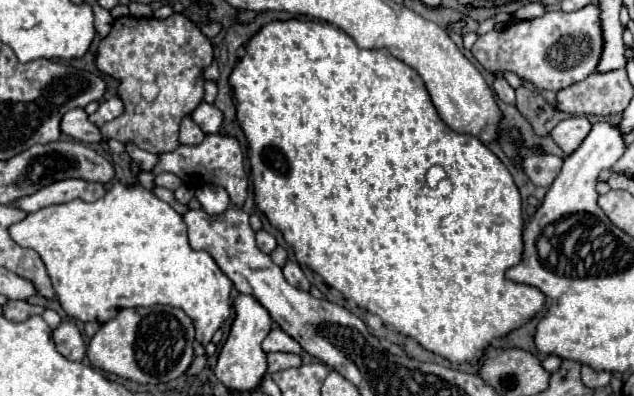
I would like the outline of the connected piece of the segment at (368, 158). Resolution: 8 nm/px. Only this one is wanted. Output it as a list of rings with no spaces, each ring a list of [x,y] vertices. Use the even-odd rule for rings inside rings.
[[[270,21],[246,45],[244,57],[230,75],[230,87],[236,99],[236,117],[250,143],[250,165],[256,207],[278,227],[286,243],[294,249],[300,265],[318,273],[326,285],[336,287],[360,307],[378,315],[386,325],[394,325],[400,333],[414,337],[428,351],[446,357],[452,363],[476,363],[486,345],[494,337],[504,337],[546,303],[542,291],[530,285],[506,281],[504,271],[514,267],[522,255],[522,199],[512,175],[504,163],[476,137],[454,133],[436,113],[420,75],[396,59],[388,49],[360,49],[342,29],[322,21]]]

